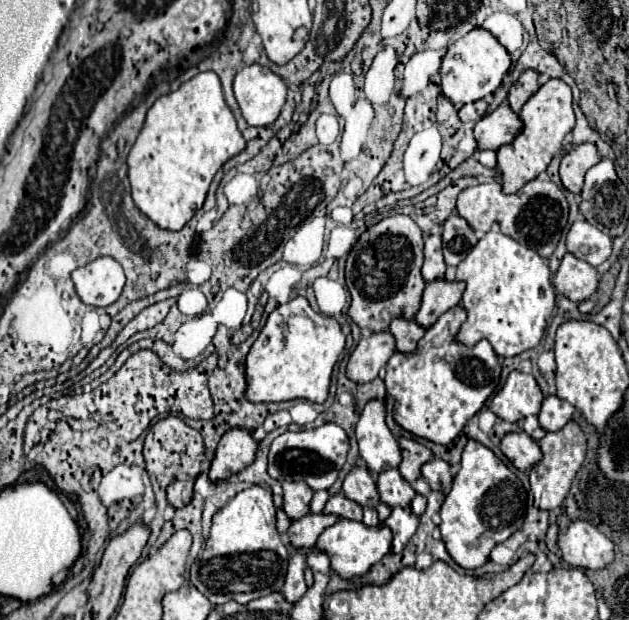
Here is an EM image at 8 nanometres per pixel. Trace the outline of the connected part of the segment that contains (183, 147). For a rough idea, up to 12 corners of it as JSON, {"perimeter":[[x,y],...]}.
{"perimeter":[[219,76],[157,98],[129,152],[137,208],[181,230],[245,146]]}

